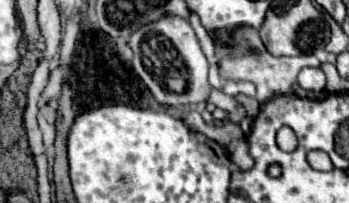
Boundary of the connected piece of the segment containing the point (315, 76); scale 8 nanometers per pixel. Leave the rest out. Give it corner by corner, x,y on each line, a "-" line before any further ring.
303,68
299,72
299,82
305,90
321,92
325,90
325,72
321,68

